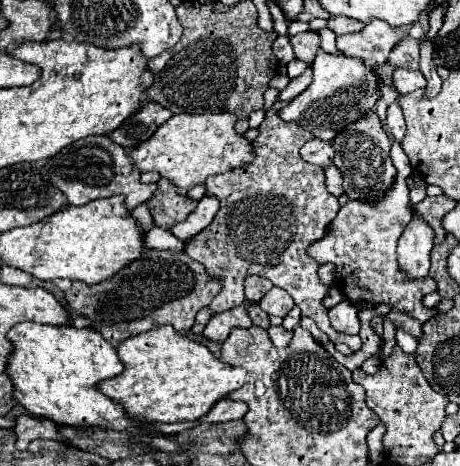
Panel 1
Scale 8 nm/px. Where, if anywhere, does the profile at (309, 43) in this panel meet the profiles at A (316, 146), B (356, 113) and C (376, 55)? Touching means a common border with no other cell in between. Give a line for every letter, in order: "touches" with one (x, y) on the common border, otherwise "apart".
A: apart
B: touches (315, 56)
C: apart

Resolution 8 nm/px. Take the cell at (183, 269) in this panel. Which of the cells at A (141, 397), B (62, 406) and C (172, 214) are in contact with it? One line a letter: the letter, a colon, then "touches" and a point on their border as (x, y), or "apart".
A: touches (151, 329)
B: touches (103, 337)
C: apart

